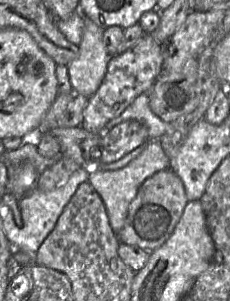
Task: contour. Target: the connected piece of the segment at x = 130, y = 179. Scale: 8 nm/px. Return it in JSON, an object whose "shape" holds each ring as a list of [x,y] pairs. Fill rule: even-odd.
{"shape":[[[151,140],[140,155],[121,169],[101,170],[95,167],[90,169],[88,182],[100,195],[106,208],[109,223],[115,233],[118,233],[124,226],[129,205],[137,195],[142,183],[158,171],[171,168],[171,164],[172,161],[165,154],[160,142]]]}

